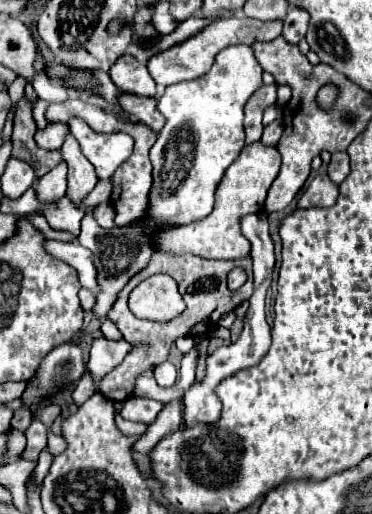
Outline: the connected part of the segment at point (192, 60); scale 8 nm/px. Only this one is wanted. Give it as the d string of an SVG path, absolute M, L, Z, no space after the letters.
M246 16L218 18L218 20L212 20L206 28L202 28L192 38L150 56L146 66L148 66L148 72L150 72L150 76L154 78L154 82L158 86L170 86L170 84L176 84L176 82L182 82L182 80L194 80L194 78L206 74L212 68L214 56L222 48L232 46L232 44L248 44L250 46L254 42L270 42L270 40L278 38L280 32L282 32L282 22L280 20L276 20L276 22L258 22L258 20L246 18Z

